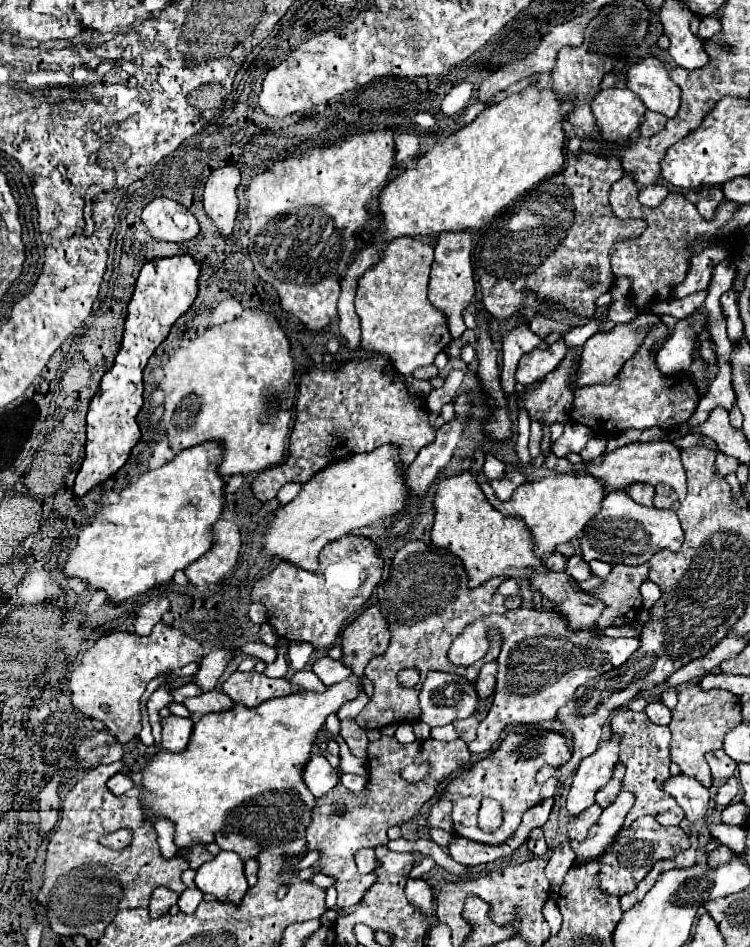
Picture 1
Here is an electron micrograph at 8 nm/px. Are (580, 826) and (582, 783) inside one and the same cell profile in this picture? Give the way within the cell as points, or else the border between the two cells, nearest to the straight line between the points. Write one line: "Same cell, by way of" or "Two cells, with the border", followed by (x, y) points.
Two cells, with the border (571, 818), (579, 816), (581, 813), (583, 813), (583, 811), (585, 811), (585, 809), (588, 809), (589, 807), (591, 807), (591, 805), (596, 804)

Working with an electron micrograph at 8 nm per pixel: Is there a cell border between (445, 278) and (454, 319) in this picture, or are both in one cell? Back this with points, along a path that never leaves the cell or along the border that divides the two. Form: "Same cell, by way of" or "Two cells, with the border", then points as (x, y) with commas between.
Same cell, by way of (454, 294)

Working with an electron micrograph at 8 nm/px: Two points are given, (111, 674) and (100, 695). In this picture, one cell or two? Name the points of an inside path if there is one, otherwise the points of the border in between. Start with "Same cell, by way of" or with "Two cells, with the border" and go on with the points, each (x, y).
Same cell, by way of (112, 689)

